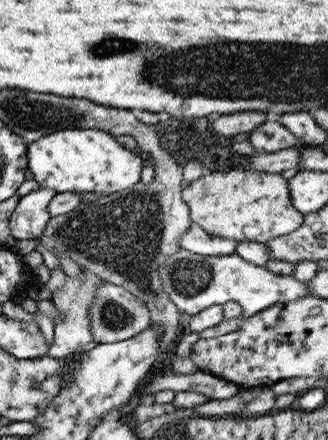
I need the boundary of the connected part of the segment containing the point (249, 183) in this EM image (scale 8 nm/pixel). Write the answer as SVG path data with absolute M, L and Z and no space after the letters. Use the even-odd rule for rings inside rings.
M235 167L228 171L205 172L181 190L181 198L188 206L191 223L200 226L206 233L227 240L235 240L236 243L245 241L265 243L294 231L303 222L303 214L292 207L286 187L287 179L278 173Z

